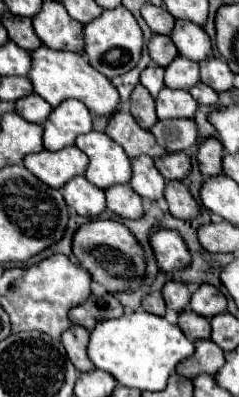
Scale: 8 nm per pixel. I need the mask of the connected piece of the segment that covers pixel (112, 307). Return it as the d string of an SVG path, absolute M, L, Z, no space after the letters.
M105 294L105 296L89 296L83 304L75 306L69 310L69 320L73 324L79 324L87 330L93 330L93 326L101 320L109 320L109 318L119 318L123 314L123 306L121 302L111 296L111 294Z

